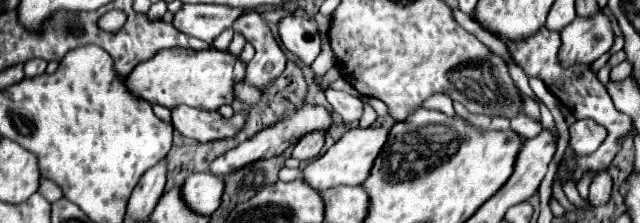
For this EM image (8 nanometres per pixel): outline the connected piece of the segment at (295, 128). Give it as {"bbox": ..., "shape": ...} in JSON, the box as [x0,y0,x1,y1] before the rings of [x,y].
{"bbox":[210,106,332,176],"shape":[[[302,106],[298,108],[294,114],[290,114],[286,120],[274,124],[274,126],[268,126],[264,130],[260,130],[258,134],[254,134],[252,138],[248,138],[246,142],[242,142],[240,146],[228,150],[226,154],[222,154],[220,158],[216,158],[212,164],[210,164],[210,172],[216,174],[216,176],[226,176],[250,162],[256,162],[256,160],[262,160],[262,158],[272,158],[272,156],[280,156],[288,146],[296,144],[298,138],[302,138],[304,134],[312,132],[312,130],[326,130],[328,128],[328,122],[332,122],[332,116],[328,114],[326,108],[322,106]]]}

